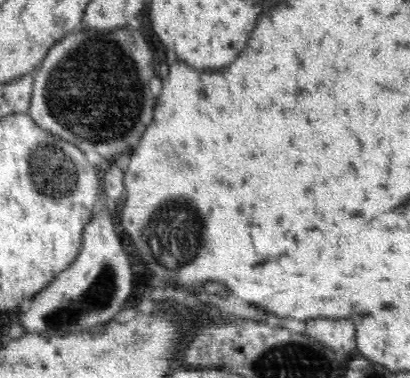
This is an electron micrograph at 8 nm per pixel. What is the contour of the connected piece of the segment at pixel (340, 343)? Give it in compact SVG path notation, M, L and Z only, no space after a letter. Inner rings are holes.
M309 319L305 335L321 342L333 351L356 349L355 323L351 319Z

